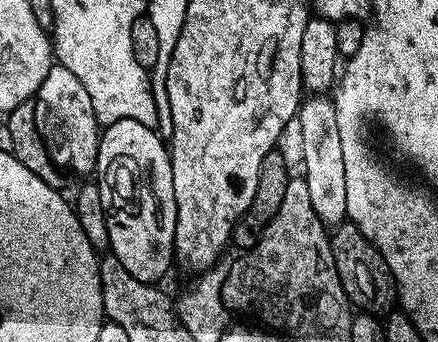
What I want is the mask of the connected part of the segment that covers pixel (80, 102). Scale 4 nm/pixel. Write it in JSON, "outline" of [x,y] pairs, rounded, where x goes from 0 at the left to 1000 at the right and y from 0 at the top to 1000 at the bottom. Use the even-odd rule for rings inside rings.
{"outline":[[[123,190],[116,193],[100,249],[91,249],[82,281],[82,310],[89,327],[100,330],[100,404],[107,421],[123,424],[123,418],[132,418],[135,436],[142,439],[144,471],[174,509],[196,512],[187,518],[212,515],[224,494],[228,363],[215,327],[215,289],[201,284],[201,260],[192,260],[192,249],[183,249],[183,237],[174,237],[174,222],[167,213],[155,213],[155,202],[146,202],[139,190]]]}

